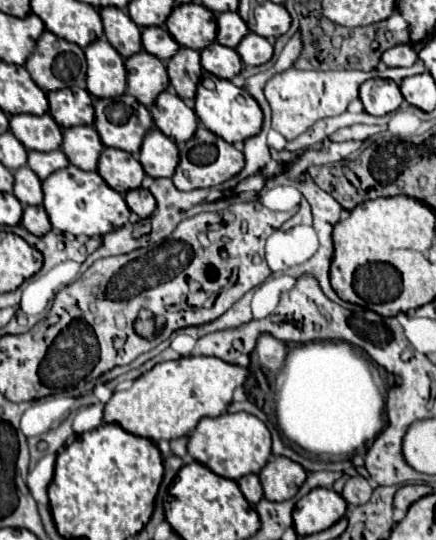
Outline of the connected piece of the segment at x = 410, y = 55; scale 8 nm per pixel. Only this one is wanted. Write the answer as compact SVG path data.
M411 43L397 45L397 47L387 49L383 53L381 61L389 67L411 67L417 61L417 51L419 51L419 47L413 47Z

